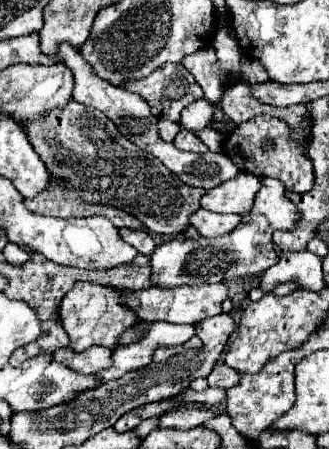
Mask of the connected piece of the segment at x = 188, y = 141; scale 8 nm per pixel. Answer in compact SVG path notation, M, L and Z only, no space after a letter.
M180 127L178 135L174 139L174 145L182 151L194 151L194 153L206 153L208 151L208 147L202 143L202 139L196 133L188 131L186 127Z

